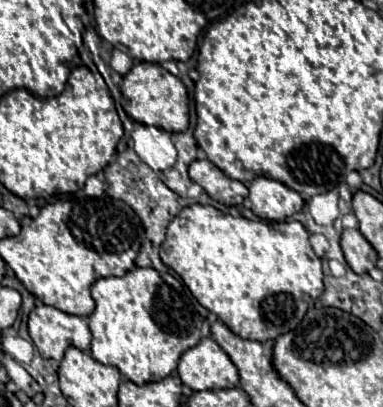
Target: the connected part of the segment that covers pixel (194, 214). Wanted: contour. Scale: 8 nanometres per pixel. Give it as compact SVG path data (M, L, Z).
M211 205L185 207L169 225L161 245L161 261L171 267L193 297L215 313L233 333L253 341L273 341L293 331L307 313L309 299L317 301L325 291L321 259L309 243L309 231L295 219L291 221L249 221L239 215L227 215Z

